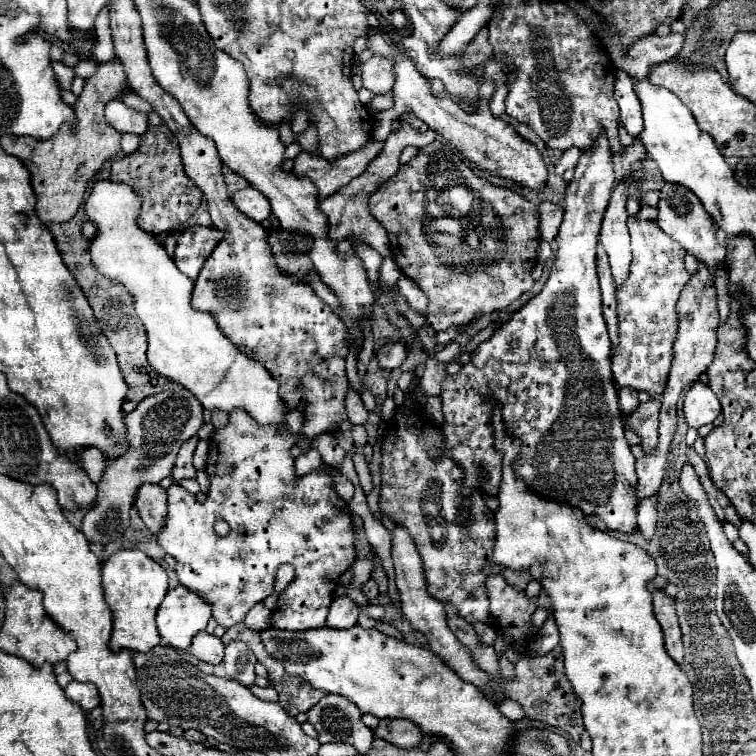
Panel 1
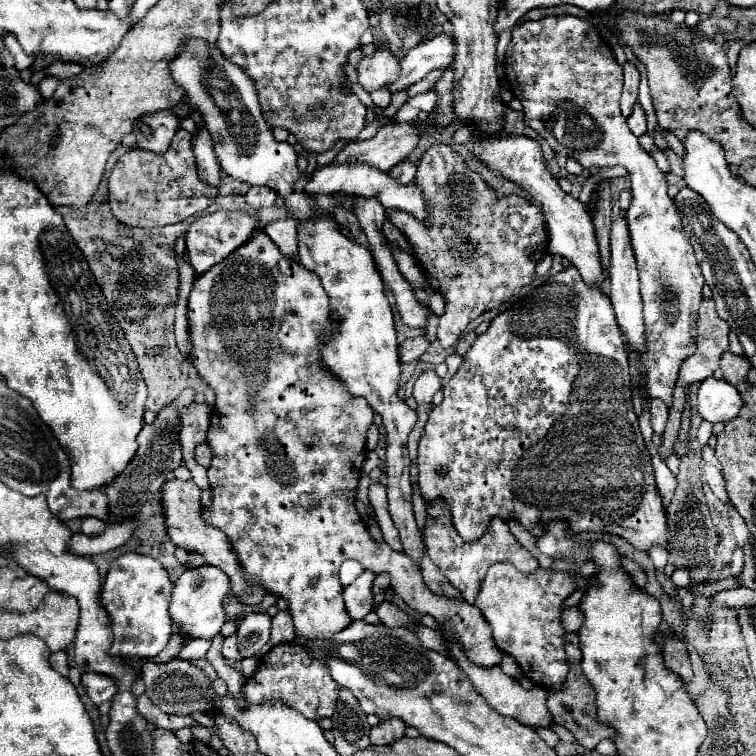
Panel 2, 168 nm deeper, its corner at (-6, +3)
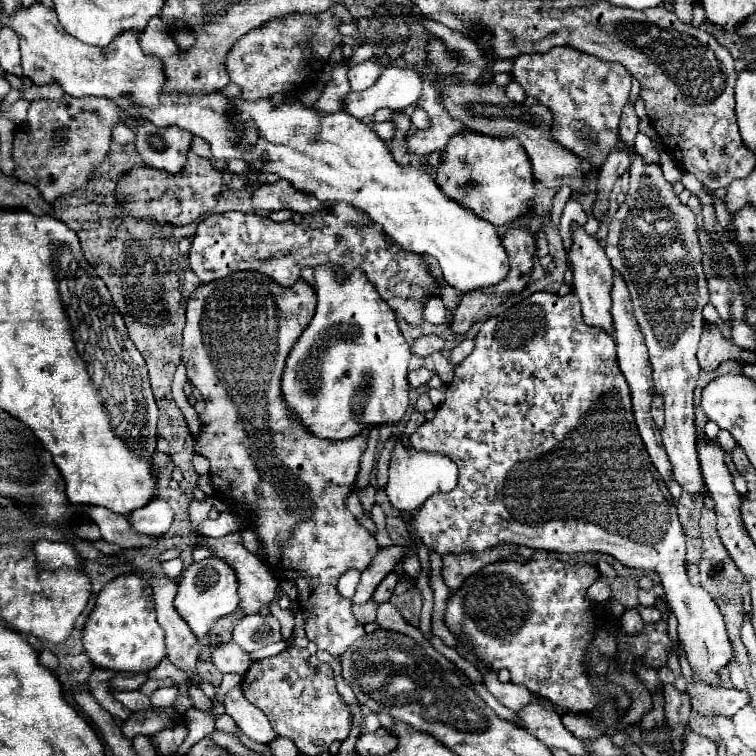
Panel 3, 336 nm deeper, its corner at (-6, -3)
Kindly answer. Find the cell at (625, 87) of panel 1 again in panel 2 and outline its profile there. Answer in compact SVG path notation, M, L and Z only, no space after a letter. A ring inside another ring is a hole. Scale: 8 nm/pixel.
M636 102L634 108L632 108L632 114L628 116L628 126L630 130L640 136L640 134L646 134L646 114L642 110L642 106Z

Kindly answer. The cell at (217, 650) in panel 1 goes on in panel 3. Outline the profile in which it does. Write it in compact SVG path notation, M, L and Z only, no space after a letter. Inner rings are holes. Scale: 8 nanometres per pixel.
M232 688L224 700L224 708L226 714L234 718L234 722L238 724L238 728L252 740L260 742L260 744L270 744L272 740L278 738L278 734L272 730L266 714L262 710L258 710L256 706L252 706L246 698L244 692L238 688Z

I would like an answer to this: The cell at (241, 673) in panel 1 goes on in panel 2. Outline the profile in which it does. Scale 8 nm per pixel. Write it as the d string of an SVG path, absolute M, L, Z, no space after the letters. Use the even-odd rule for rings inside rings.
M248 614L238 624L238 648L242 658L258 656L260 650L266 646L270 636L270 616L266 614Z

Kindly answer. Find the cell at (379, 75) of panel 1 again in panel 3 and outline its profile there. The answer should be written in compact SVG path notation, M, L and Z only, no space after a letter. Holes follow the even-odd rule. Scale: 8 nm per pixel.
M366 60L362 64L352 66L350 72L348 72L348 80L350 80L352 90L354 92L362 92L362 90L370 88L376 82L376 78L380 76L380 72L382 72L382 68L374 60Z

